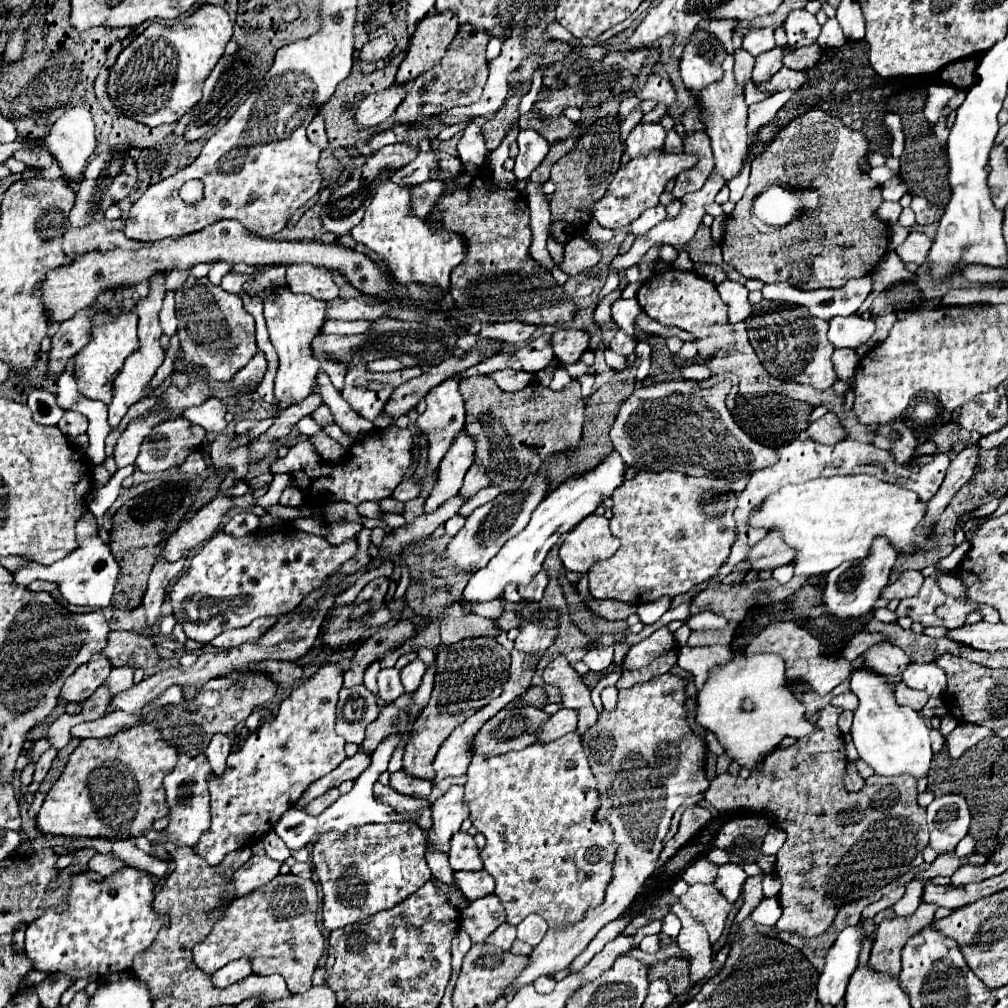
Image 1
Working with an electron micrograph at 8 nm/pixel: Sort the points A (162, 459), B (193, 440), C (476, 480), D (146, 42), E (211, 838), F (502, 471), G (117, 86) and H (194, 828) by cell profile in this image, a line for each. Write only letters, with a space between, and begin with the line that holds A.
A B
C
D G
E
F
H

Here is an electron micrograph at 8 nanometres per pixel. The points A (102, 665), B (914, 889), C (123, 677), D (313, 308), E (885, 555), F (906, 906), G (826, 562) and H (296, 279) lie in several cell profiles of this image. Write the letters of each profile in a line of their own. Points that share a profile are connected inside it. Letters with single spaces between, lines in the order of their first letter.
A
B F
C
D
E
G
H

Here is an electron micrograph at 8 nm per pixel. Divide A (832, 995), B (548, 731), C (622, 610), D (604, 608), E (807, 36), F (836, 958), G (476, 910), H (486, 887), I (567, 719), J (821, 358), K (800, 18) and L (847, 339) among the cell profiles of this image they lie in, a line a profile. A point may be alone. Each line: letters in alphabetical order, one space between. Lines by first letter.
A F
B I
C D
E K
G
H
J
L

